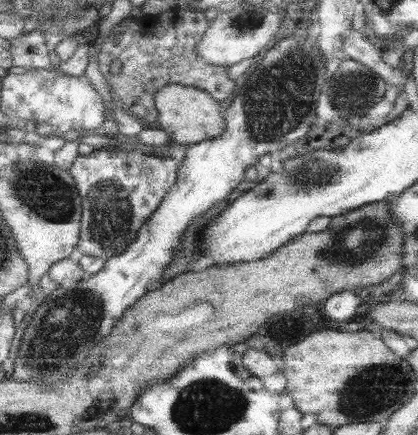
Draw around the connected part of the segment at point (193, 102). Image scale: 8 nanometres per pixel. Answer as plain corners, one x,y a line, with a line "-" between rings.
182,84
162,88
155,97
161,127
173,137
174,142
181,145
199,144
217,138
226,131
226,112
222,113
220,102
207,90

